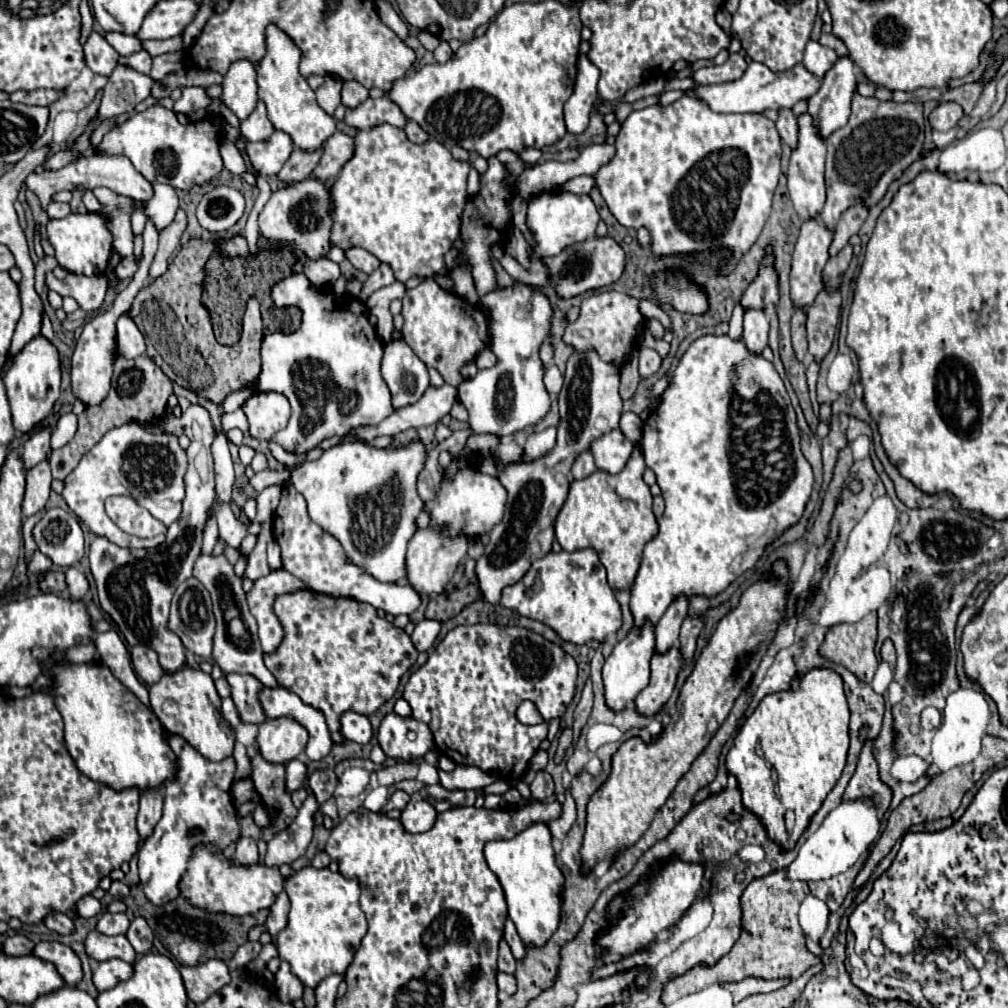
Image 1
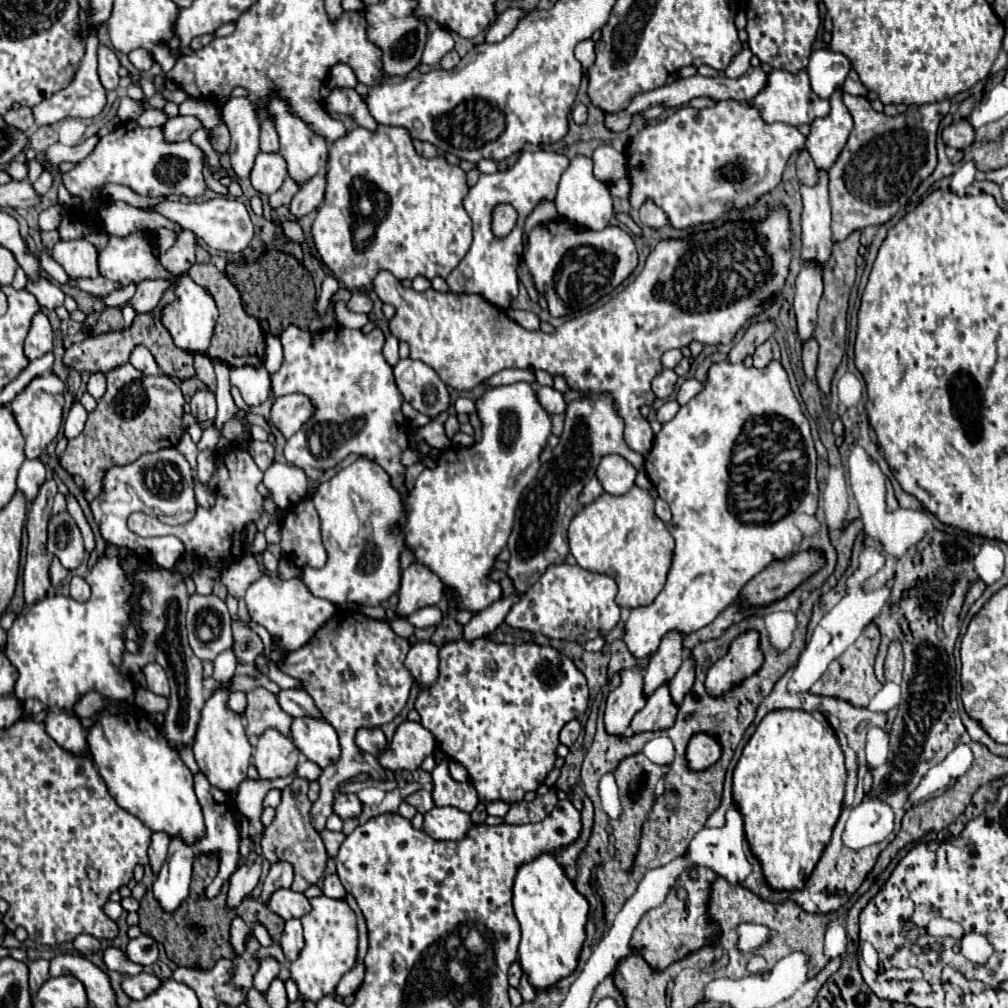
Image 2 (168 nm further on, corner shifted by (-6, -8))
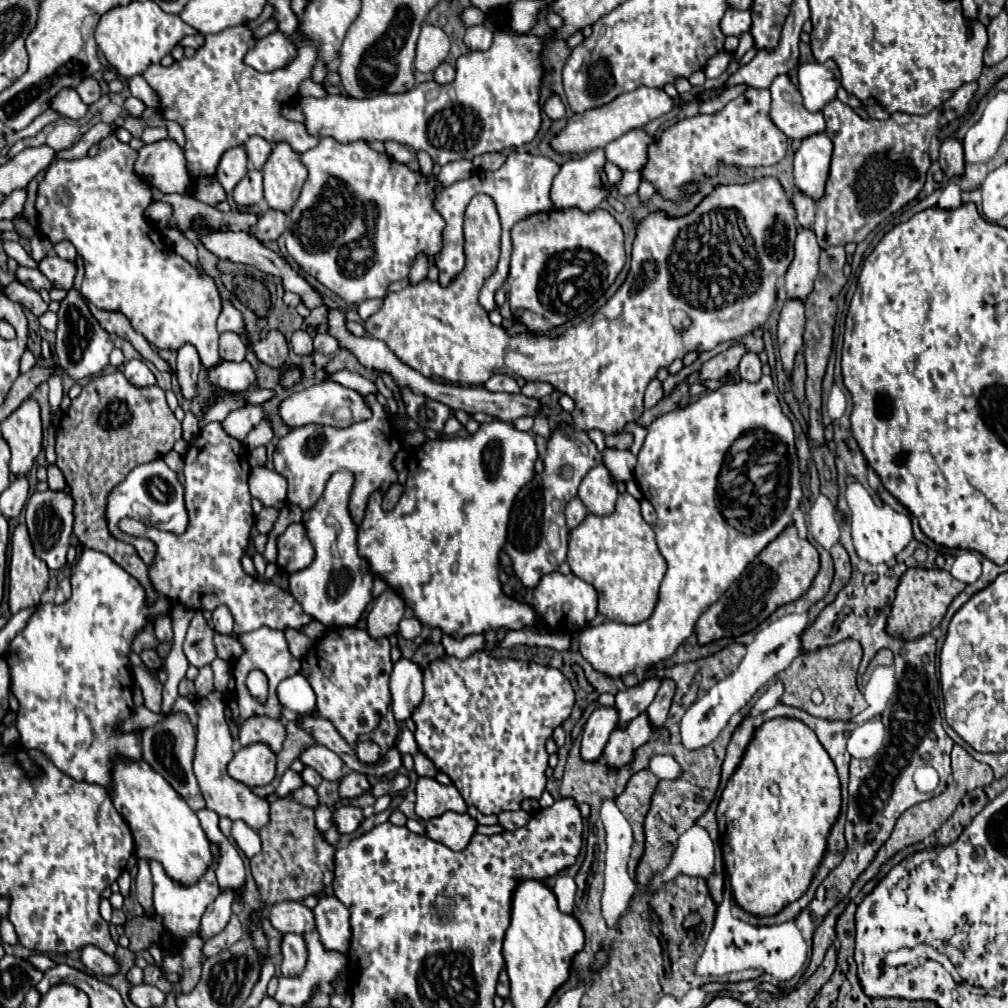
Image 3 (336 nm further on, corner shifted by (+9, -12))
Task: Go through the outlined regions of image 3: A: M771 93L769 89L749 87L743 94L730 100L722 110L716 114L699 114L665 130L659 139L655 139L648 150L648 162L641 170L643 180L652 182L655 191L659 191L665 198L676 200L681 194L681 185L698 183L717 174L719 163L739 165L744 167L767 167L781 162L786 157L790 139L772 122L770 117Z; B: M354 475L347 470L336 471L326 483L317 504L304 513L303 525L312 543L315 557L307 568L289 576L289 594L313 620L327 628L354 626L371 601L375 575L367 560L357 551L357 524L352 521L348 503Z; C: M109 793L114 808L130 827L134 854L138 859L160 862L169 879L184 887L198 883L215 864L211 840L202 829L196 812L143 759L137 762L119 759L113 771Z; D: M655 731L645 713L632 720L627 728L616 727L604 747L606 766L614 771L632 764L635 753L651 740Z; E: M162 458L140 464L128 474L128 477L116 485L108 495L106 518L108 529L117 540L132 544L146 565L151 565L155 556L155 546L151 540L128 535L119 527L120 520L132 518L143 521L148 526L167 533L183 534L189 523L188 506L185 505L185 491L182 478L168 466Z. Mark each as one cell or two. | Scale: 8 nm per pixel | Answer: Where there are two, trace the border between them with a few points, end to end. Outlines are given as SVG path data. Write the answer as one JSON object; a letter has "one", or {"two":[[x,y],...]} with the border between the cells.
{"A":"one","B":"one","C":"one","D":"one","E":"one"}

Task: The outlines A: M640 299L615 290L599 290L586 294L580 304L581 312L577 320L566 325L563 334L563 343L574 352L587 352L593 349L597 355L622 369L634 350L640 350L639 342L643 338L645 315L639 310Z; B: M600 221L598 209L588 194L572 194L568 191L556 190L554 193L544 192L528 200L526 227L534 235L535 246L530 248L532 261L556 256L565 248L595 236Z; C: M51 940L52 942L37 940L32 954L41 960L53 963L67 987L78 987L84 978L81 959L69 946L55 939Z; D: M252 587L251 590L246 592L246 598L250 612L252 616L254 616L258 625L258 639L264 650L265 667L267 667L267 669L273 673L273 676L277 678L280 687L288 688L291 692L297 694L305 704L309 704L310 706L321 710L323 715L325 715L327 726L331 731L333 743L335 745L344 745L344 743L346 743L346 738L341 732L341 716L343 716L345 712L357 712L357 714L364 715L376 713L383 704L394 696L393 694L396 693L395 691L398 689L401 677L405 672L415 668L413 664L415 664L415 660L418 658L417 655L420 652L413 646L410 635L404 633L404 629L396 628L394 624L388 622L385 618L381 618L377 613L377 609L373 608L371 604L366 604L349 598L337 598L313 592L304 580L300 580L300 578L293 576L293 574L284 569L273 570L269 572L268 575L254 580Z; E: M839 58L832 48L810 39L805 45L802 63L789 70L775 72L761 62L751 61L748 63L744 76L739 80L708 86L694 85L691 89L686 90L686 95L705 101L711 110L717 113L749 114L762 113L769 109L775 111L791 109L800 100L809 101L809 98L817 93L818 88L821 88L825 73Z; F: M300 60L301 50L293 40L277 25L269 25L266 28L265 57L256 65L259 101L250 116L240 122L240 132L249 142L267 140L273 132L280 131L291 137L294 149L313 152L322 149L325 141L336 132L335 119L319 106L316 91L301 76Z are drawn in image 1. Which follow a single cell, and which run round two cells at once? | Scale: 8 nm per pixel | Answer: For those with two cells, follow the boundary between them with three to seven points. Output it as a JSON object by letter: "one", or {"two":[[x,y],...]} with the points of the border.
{"A":"one","B":"one","C":"one","D":{"two":[[309,589],[282,593],[273,602],[284,636],[272,652],[264,654]]},"E":{"two":[[802,62],[812,73],[821,79]]},"F":{"two":[[259,101],[264,103],[266,115],[275,131]]}}

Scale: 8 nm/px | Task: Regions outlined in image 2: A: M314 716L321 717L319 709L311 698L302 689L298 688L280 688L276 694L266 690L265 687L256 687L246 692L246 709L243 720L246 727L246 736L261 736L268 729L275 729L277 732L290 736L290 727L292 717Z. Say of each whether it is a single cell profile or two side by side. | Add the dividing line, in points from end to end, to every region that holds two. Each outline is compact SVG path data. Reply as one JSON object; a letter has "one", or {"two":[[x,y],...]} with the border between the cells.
{"A":{"two":[[276,694],[275,701],[291,717]]}}

